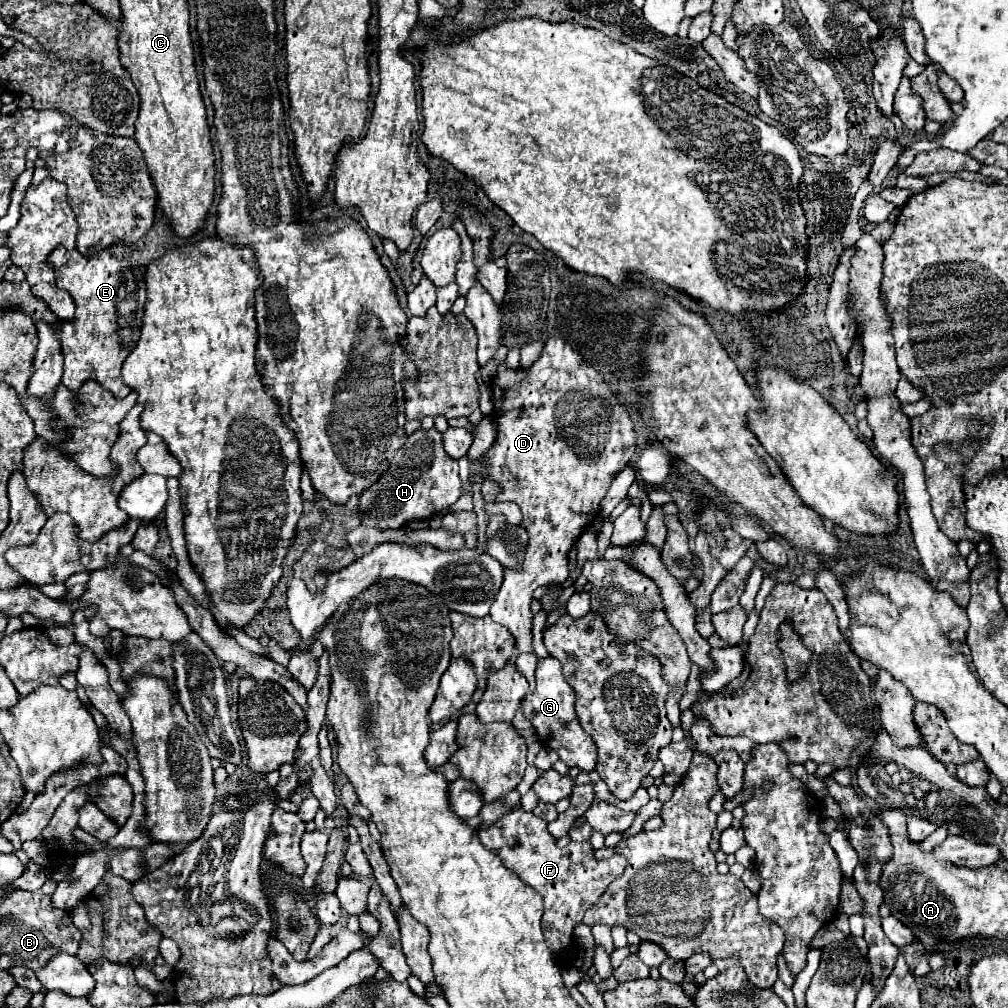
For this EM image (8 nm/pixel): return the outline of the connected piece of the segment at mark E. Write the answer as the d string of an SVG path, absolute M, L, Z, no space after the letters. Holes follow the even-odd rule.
M119 244L93 258L81 256L77 250L65 250L57 246L49 262L55 266L57 286L67 290L75 300L75 320L63 326L61 336L61 350L65 356L65 370L63 370L63 384L77 392L83 382L95 380L103 388L111 390L115 398L125 398L131 388L121 380L121 364L135 348L141 330L141 316L145 306L145 284L137 246ZM73 332L71 336L65 336Z

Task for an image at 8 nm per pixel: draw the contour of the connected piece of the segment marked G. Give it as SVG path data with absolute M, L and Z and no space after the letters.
M539 658L537 660L537 670L535 670L535 682L537 688L531 696L525 696L521 708L525 718L533 724L541 746L543 748L551 748L559 754L559 760L563 760L569 768L577 766L579 770L593 770L595 768L595 760L597 760L597 748L593 744L593 740L583 732L575 710L573 710L573 702L575 702L575 692L571 686L567 686L563 674L561 674L561 664L557 658Z

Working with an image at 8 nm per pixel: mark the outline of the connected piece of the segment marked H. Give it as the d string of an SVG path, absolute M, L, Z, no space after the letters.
M417 430L393 454L389 470L359 496L359 510L369 518L391 518L391 528L403 528L409 520L429 520L443 508L449 510L461 494L457 460L451 458L441 440L441 432Z

